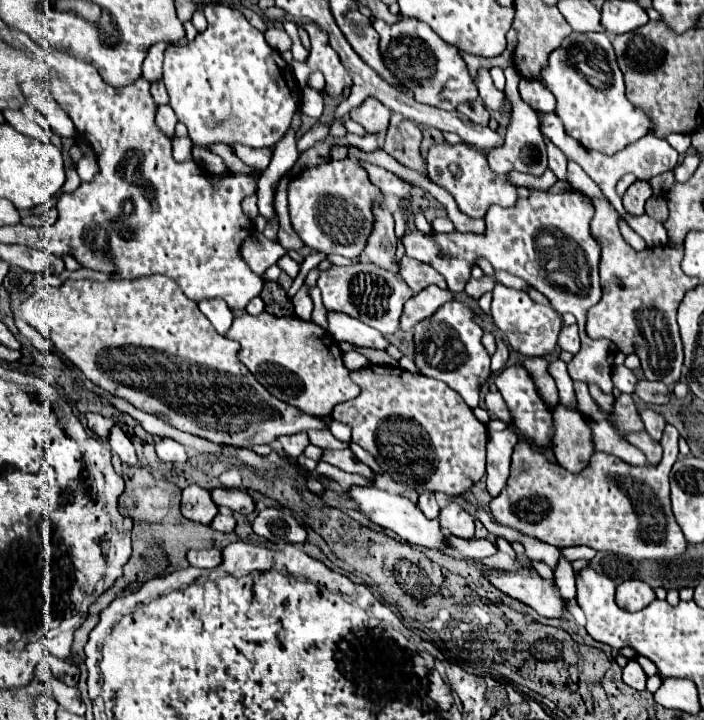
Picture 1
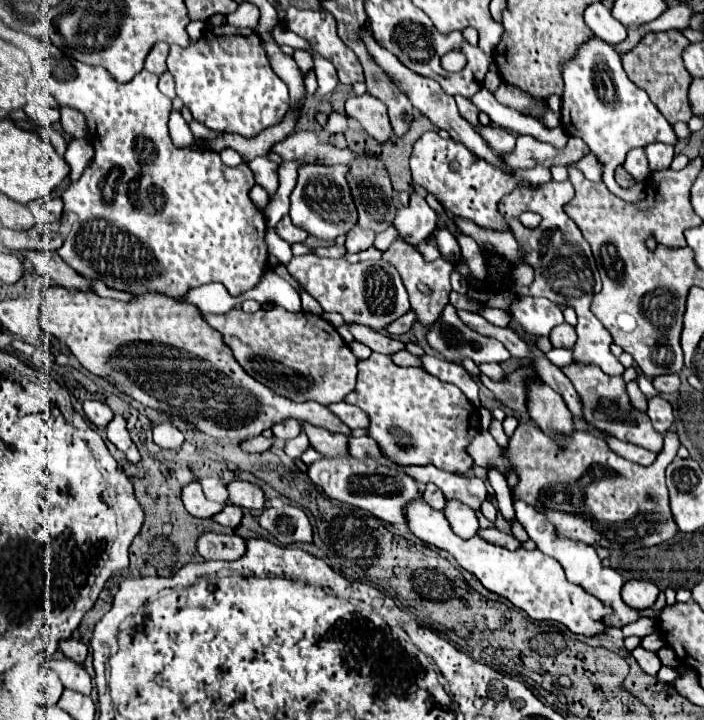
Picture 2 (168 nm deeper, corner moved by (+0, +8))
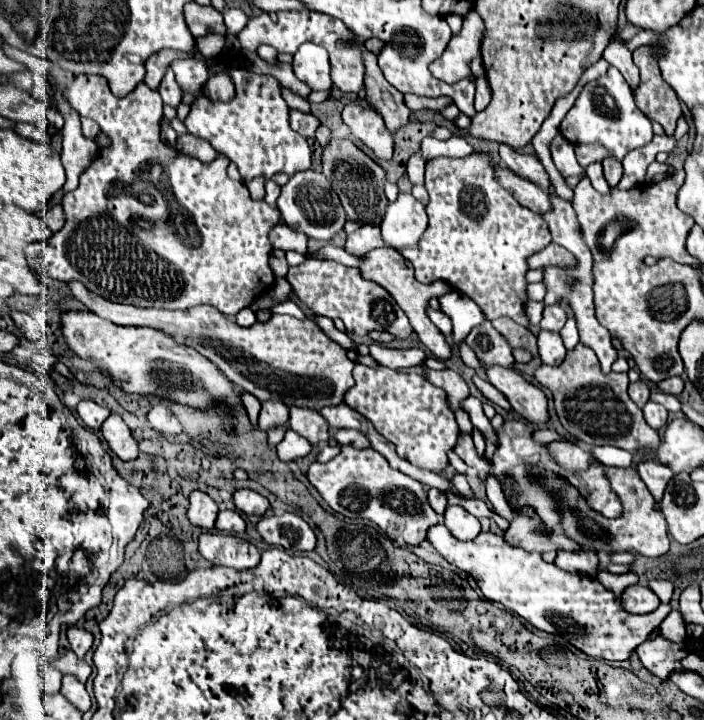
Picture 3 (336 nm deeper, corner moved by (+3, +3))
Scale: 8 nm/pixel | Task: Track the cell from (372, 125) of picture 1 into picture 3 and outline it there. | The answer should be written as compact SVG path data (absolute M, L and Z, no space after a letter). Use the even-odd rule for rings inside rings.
M347 104L341 112L343 122L349 126L351 134L359 138L373 154L381 160L389 160L393 154L393 136L389 134L383 118L373 108L363 108L357 104Z

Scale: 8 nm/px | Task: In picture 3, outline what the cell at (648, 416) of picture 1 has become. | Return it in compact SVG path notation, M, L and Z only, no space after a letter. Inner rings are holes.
M647 402L645 408L643 408L643 414L645 414L645 420L651 428L655 430L661 430L665 424L667 424L667 418L669 418L669 412L661 406L661 404L655 404L655 402Z

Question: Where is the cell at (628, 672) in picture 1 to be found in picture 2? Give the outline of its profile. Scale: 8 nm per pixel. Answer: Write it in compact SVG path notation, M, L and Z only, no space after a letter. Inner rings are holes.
M636 647L636 649L632 651L632 655L636 657L636 661L640 663L640 667L642 667L646 673L650 673L652 677L658 675L662 663L660 663L660 659L658 659L658 655L656 655L654 651L648 651L648 649L644 649L644 647Z

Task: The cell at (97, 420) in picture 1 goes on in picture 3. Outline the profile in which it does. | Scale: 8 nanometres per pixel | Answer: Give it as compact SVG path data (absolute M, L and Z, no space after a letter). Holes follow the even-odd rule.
M81 400L79 406L77 406L77 414L81 416L81 420L85 422L87 428L95 428L95 430L99 430L101 424L109 418L111 412L109 412L107 408L103 408L103 406L91 402L91 400Z

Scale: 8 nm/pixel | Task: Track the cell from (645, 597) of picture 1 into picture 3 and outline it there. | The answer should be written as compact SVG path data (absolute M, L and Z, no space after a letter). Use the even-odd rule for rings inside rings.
M635 584L621 594L621 604L629 614L649 614L659 606L659 598L651 588Z

